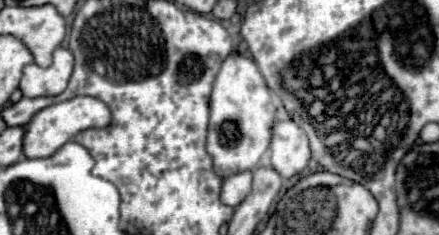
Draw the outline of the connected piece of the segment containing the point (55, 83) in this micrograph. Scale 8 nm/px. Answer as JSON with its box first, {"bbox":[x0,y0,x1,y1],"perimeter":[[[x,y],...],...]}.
{"bbox":[20,48,74,96],"perimeter":[[[56,48],[52,56],[54,60],[48,68],[40,68],[36,64],[28,64],[24,68],[20,80],[20,90],[24,96],[56,96],[66,88],[74,66],[74,56],[66,48]]]}

